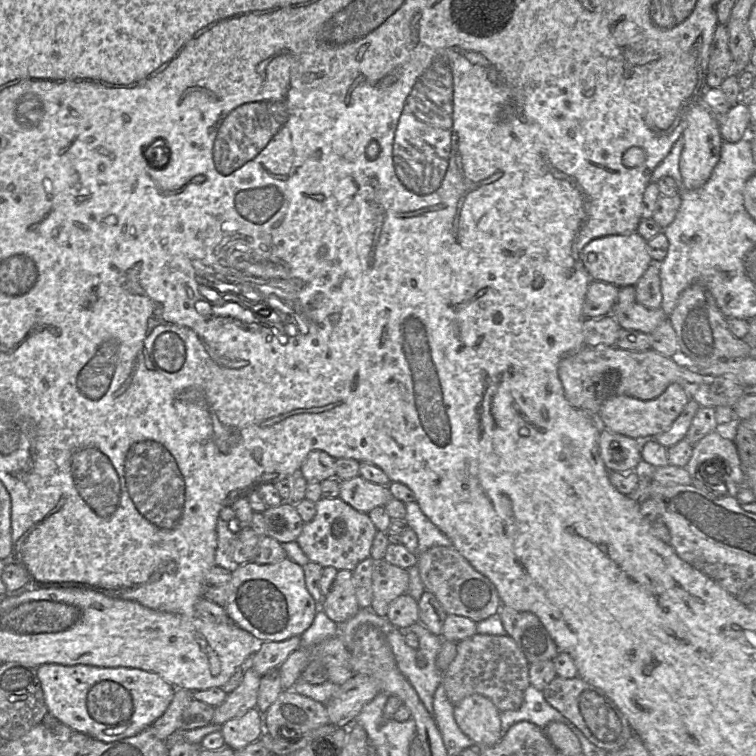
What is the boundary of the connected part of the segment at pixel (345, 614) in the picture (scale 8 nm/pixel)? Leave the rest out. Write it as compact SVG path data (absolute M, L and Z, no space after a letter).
M339 570L337 572L332 588L323 600L320 609L336 624L351 619L361 610L351 571Z

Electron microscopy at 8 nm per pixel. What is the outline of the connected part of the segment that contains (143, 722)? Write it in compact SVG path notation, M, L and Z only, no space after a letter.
M43 664L37 667L48 713L59 722L105 743L149 728L170 705L177 688L156 673L136 668Z

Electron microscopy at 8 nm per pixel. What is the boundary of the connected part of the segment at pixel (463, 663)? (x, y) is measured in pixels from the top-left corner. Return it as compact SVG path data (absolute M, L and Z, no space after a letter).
M475 634L457 643L457 654L443 676L450 703L456 706L465 697L480 694L500 711L518 710L529 682L529 662L509 635Z

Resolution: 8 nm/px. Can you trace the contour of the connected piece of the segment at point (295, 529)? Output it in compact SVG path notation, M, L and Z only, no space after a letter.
M290 502L268 507L262 514L266 525L266 536L277 540L279 543L296 541L305 524L295 505Z

